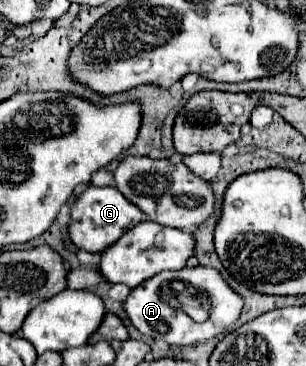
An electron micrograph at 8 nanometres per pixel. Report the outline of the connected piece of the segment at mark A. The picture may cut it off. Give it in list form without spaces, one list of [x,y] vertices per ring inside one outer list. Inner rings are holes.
[[[194,266],[176,272],[160,272],[156,278],[144,282],[130,292],[124,302],[126,314],[138,332],[152,340],[164,340],[172,346],[192,346],[212,338],[218,338],[234,328],[244,308],[244,300],[236,294],[230,284],[222,278],[216,268]],[[202,308],[206,310],[206,320],[196,322],[186,310]]]

